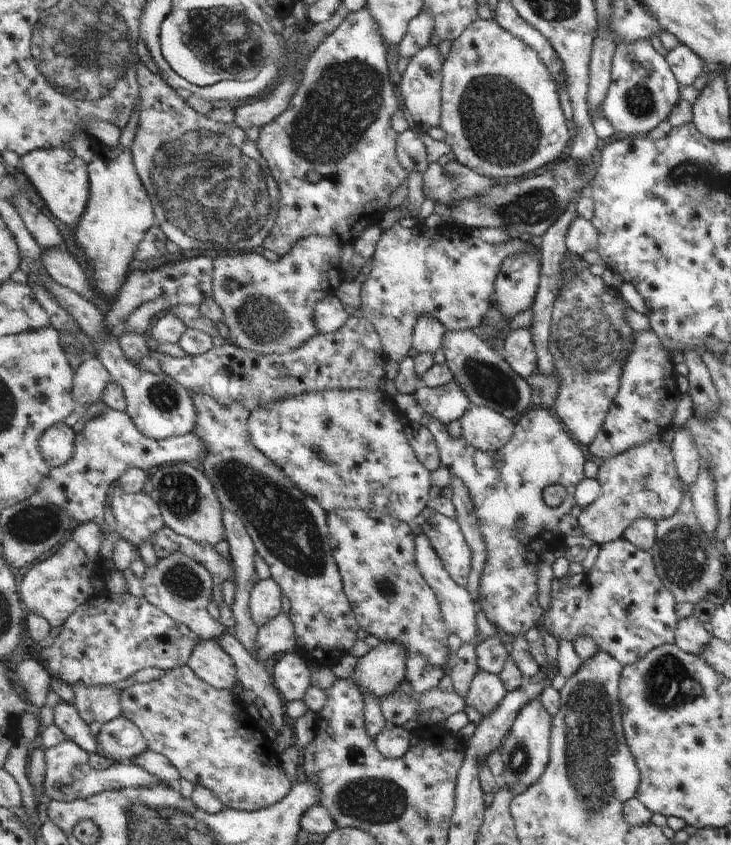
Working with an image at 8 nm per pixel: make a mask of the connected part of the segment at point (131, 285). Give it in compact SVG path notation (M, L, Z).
M199 256L191 258L185 262L177 264L167 264L159 270L149 270L149 272L133 272L129 276L129 282L123 286L119 300L113 304L111 314L107 316L107 326L111 334L119 336L123 322L129 318L133 310L137 310L143 304L155 302L155 300L165 300L169 308L179 308L179 306L191 306L195 310L205 304L205 300L215 300L215 266L209 256Z

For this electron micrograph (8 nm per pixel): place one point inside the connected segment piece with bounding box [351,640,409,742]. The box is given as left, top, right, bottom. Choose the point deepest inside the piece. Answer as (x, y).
(379, 673)

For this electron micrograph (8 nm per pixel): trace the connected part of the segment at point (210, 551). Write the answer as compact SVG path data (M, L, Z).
M161 528L161 532L157 532L157 536L153 536L153 548L159 560L173 556L173 554L185 554L187 558L203 564L215 582L215 594L213 594L213 604L217 606L217 610L221 610L223 606L223 582L235 582L237 584L237 576L241 576L237 572L237 564L235 560L229 556L221 556L213 544L201 544L197 540L191 540L187 536L181 536L177 532L173 532L171 528Z

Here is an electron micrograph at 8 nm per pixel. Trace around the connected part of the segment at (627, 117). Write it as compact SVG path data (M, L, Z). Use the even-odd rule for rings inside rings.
M623 42L615 46L611 58L611 82L601 104L601 116L609 122L613 132L625 138L647 136L659 122L667 122L673 106L681 100L679 92L681 86L675 82L669 64L651 48L651 42Z

